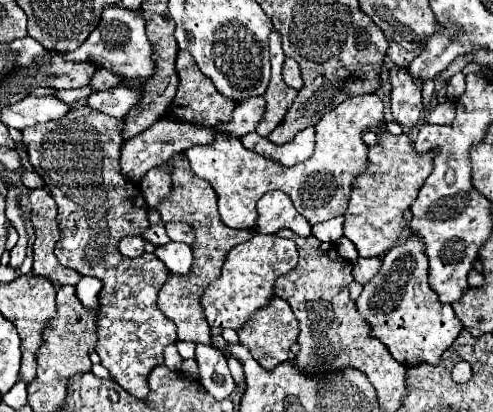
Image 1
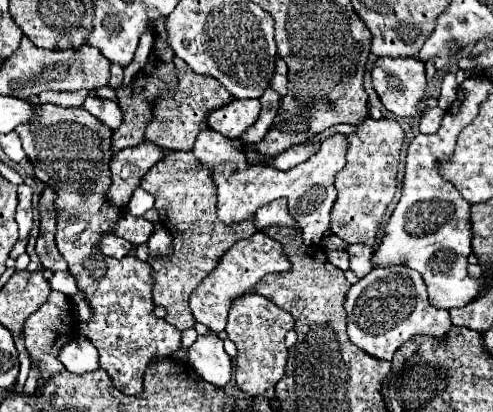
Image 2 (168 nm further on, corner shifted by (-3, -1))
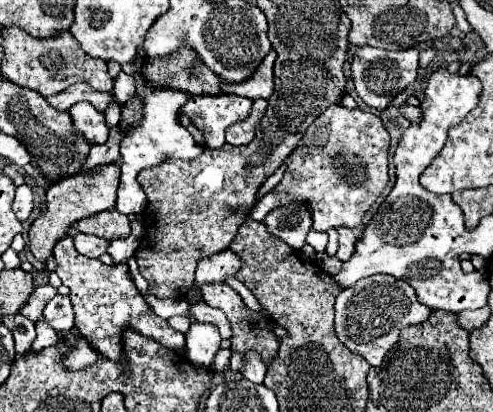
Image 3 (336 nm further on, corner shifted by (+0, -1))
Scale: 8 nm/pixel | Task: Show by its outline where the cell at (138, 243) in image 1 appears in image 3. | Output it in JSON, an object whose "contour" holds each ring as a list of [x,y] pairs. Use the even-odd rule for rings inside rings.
{"contour":[[[75,233],[73,243],[79,253],[83,253],[85,257],[93,257],[93,259],[101,257],[109,247],[109,241],[95,237],[95,235],[85,235],[85,233]]]}

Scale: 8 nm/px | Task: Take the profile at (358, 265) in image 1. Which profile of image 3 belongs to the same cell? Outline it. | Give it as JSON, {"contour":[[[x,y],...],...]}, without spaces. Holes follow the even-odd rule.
{"contour":[[[339,227],[337,233],[339,233],[337,257],[339,257],[341,261],[347,261],[347,259],[353,255],[353,251],[355,251],[355,241],[357,241],[357,237],[355,237],[355,233],[353,233],[351,229],[347,229],[347,227]]]}

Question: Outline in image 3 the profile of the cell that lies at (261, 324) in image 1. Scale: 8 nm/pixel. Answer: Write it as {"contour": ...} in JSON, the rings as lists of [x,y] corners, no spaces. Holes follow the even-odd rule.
{"contour":[[[215,283],[215,285],[203,285],[201,287],[201,293],[203,293],[203,299],[207,301],[207,305],[215,307],[215,309],[221,309],[231,327],[233,327],[233,341],[231,341],[231,351],[233,351],[233,357],[231,357],[231,363],[229,367],[233,371],[239,371],[241,365],[243,365],[243,353],[247,353],[249,349],[255,349],[257,353],[261,353],[261,357],[265,359],[265,363],[269,365],[273,361],[273,357],[277,355],[277,345],[279,345],[279,339],[271,333],[271,327],[275,325],[269,317],[265,317],[263,313],[251,313],[251,309],[247,309],[241,301],[241,297],[231,289],[227,287],[225,283]]]}

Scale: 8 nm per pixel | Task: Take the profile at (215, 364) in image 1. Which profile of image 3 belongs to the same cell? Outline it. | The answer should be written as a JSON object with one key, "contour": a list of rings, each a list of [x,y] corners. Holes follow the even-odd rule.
{"contour":[[[191,323],[189,331],[185,333],[185,345],[187,345],[187,359],[195,367],[211,367],[215,353],[219,351],[221,337],[219,329],[209,323]]]}

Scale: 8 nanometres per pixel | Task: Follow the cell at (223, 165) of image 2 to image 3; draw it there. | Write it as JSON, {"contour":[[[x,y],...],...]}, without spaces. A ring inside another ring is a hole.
{"contour":[[[289,203],[283,209],[273,209],[263,223],[269,233],[285,241],[291,249],[299,251],[305,245],[305,235],[309,233],[313,221],[305,203]]]}

